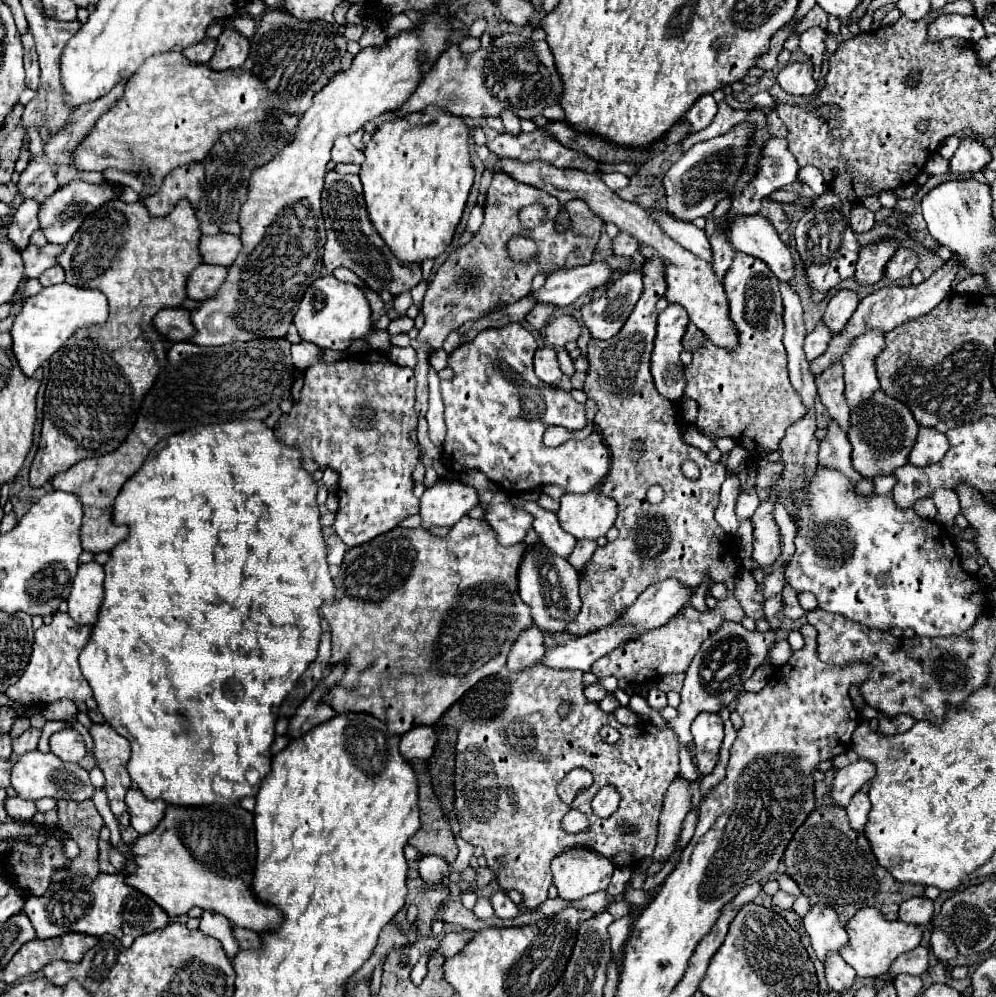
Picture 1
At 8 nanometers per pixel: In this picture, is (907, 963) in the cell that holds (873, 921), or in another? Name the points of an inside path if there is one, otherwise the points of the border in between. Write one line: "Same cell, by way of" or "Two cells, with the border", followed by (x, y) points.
Two cells, with the border (875, 979), (878, 976), (884, 975), (898, 956), (921, 946)

